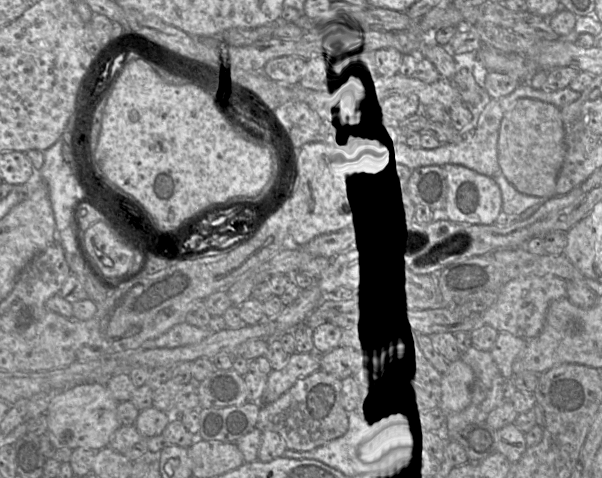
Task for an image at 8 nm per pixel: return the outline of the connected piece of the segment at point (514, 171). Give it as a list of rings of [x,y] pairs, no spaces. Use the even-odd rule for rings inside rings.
[[[518,99],[501,117],[498,133],[500,174],[521,194],[539,198],[541,202],[554,197],[556,177],[565,154],[560,109],[534,99]]]

